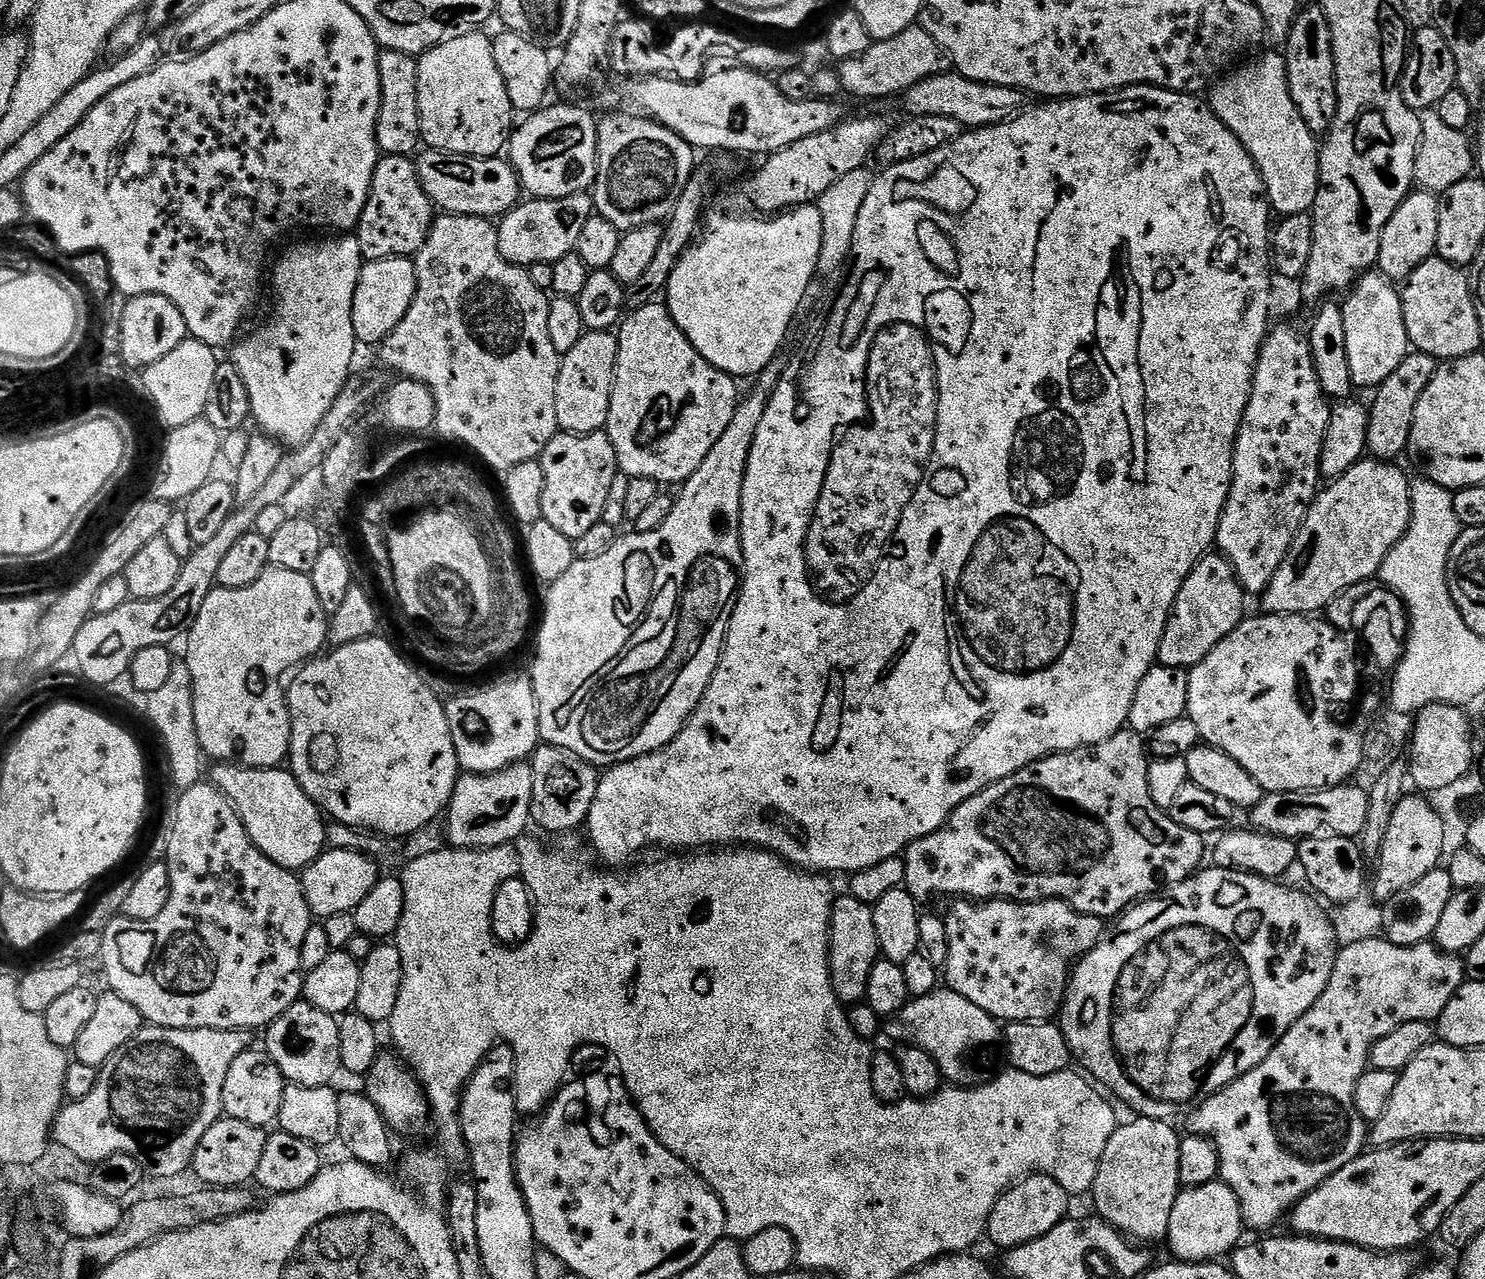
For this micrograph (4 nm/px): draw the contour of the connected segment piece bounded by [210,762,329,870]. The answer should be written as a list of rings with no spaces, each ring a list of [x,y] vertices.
[[[216,762],[211,765],[210,783],[234,806],[236,813],[242,818],[242,826],[246,826],[246,834],[278,866],[293,870],[303,870],[315,862],[326,851],[329,843],[328,832],[324,829],[325,813],[302,790],[291,771],[278,768],[245,768],[235,762]]]

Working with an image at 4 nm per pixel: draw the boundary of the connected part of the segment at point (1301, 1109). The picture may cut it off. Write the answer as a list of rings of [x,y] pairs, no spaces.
[[[1379,938],[1341,947],[1336,953],[1334,970],[1330,974],[1330,982],[1326,986],[1326,990],[1322,990],[1318,1002],[1314,1002],[1314,1006],[1310,1006],[1310,1010],[1306,1010],[1306,1014],[1302,1014],[1302,1018],[1298,1018],[1298,1022],[1294,1022],[1294,1026],[1290,1026],[1290,1030],[1286,1030],[1286,1034],[1276,1043],[1274,1050],[1270,1050],[1268,1057],[1258,1066],[1254,1066],[1254,1070],[1242,1074],[1242,1078],[1230,1082],[1230,1086],[1218,1090],[1218,1094],[1206,1098],[1198,1107],[1192,1109],[1186,1120],[1187,1131],[1193,1136],[1206,1136],[1218,1146],[1219,1179],[1226,1186],[1230,1186],[1230,1190],[1234,1190],[1234,1194],[1238,1194],[1245,1229],[1252,1231],[1253,1228],[1254,1231],[1260,1232],[1256,1234],[1264,1234],[1272,1230],[1267,1230],[1267,1228],[1274,1227],[1283,1216],[1285,1219],[1286,1213],[1307,1192],[1314,1190],[1322,1182],[1326,1182],[1326,1178],[1330,1178],[1338,1170],[1342,1170],[1342,1166],[1346,1166],[1355,1156],[1361,1155],[1365,1151],[1364,1140],[1366,1144],[1370,1136],[1370,1128],[1354,1106],[1354,1086],[1358,1082],[1358,1078],[1362,1078],[1362,1074],[1369,1067],[1368,1056],[1372,1052],[1373,1046],[1378,1042],[1378,1038],[1386,1038],[1386,1034],[1390,1034],[1390,1030],[1398,1030],[1398,1026],[1402,1026],[1406,1022],[1439,1021],[1442,1010],[1446,1010],[1450,998],[1454,998],[1454,994],[1464,983],[1466,983],[1466,973],[1463,959],[1459,955],[1444,952],[1432,942],[1414,946],[1394,946],[1389,940]]]

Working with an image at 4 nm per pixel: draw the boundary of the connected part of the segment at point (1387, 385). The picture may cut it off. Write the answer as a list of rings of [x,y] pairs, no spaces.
[[[1411,351],[1402,360],[1402,365],[1394,370],[1375,391],[1374,400],[1370,402],[1367,424],[1367,453],[1377,460],[1395,461],[1407,451],[1409,436],[1413,428],[1414,407],[1422,391],[1429,385],[1438,362],[1424,352]]]

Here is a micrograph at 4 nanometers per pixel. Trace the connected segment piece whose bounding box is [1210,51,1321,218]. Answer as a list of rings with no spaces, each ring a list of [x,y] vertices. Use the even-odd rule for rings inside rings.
[[[1279,51],[1278,53],[1268,52],[1265,56],[1250,61],[1249,64],[1243,64],[1239,65],[1241,68],[1233,76],[1225,75],[1211,89],[1211,92],[1213,91],[1212,100],[1210,99],[1211,110],[1235,134],[1238,142],[1242,142],[1242,146],[1246,146],[1250,158],[1254,158],[1264,183],[1264,194],[1269,209],[1275,215],[1277,212],[1277,217],[1280,218],[1303,212],[1311,213],[1312,208],[1316,205],[1316,195],[1320,189],[1321,145],[1318,143],[1317,135],[1313,134],[1306,126],[1306,122],[1302,120],[1302,116],[1290,96],[1285,57]]]

